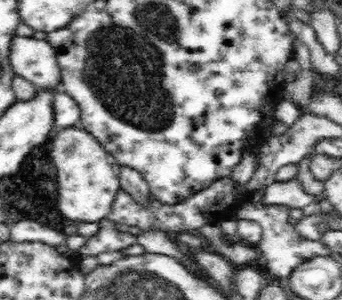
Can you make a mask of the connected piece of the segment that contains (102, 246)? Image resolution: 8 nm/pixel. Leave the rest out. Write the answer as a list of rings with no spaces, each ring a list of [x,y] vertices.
[[[100,220],[99,224],[98,232],[90,237],[86,237],[87,242],[85,245],[77,250],[80,255],[97,256],[104,251],[119,251],[134,244],[136,241],[134,235],[115,229],[109,220]]]

